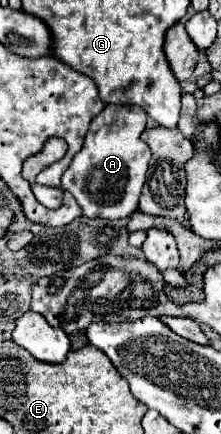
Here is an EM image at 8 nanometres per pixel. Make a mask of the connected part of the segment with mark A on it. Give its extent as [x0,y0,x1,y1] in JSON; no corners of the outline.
[63,104,151,220]

